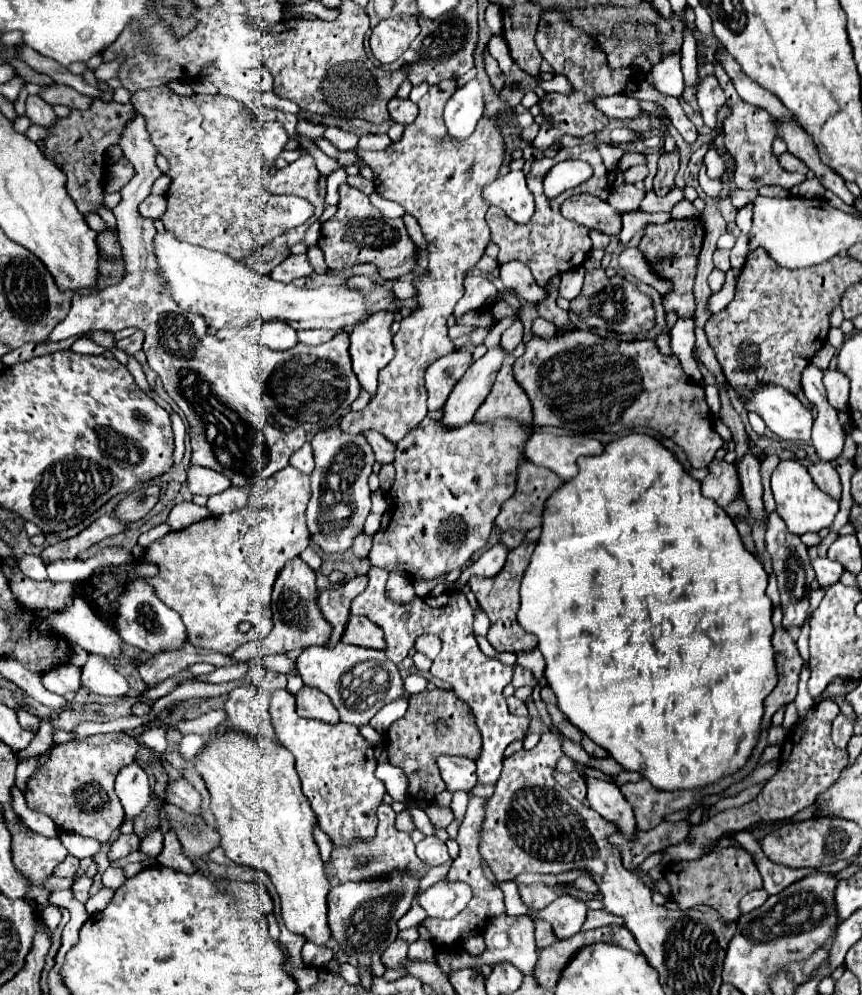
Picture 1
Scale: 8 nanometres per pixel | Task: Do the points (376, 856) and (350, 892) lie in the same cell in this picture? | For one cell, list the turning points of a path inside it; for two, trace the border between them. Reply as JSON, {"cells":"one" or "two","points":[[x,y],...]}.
{"cells":"two","points":[[341,884],[351,881],[385,878],[396,870],[409,870],[420,878]]}

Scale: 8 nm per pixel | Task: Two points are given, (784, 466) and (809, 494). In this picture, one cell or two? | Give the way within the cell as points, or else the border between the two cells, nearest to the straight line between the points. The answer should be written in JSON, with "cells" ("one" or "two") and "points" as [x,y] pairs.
{"cells":"one","points":[[791,486]]}

